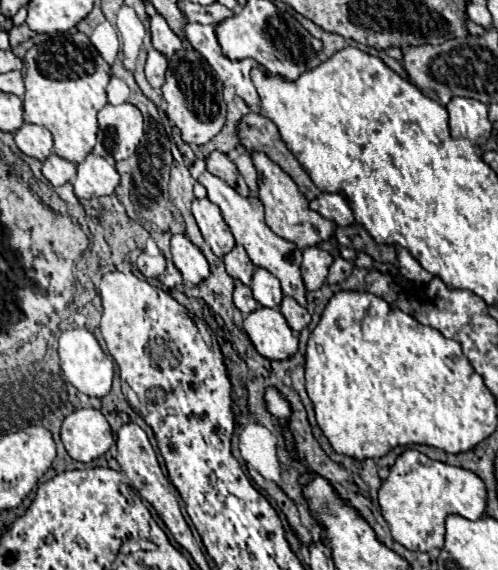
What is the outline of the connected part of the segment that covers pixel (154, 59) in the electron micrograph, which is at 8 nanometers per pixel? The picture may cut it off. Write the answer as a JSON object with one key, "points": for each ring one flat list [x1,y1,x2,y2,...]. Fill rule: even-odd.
{"points":[[150,48,148,50,148,60,146,60,146,80,150,82,152,88,160,88,164,84,164,72,168,68,168,60,164,54,158,50]]}

